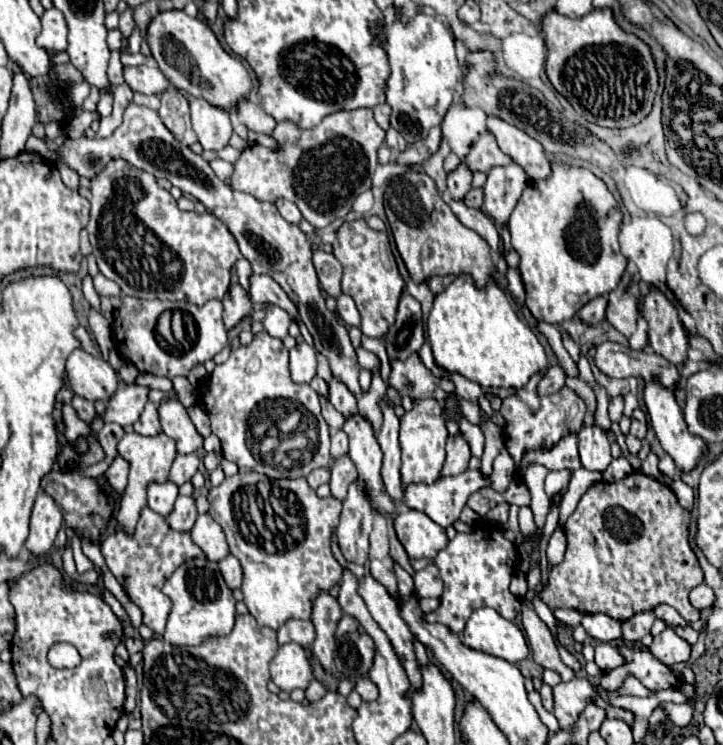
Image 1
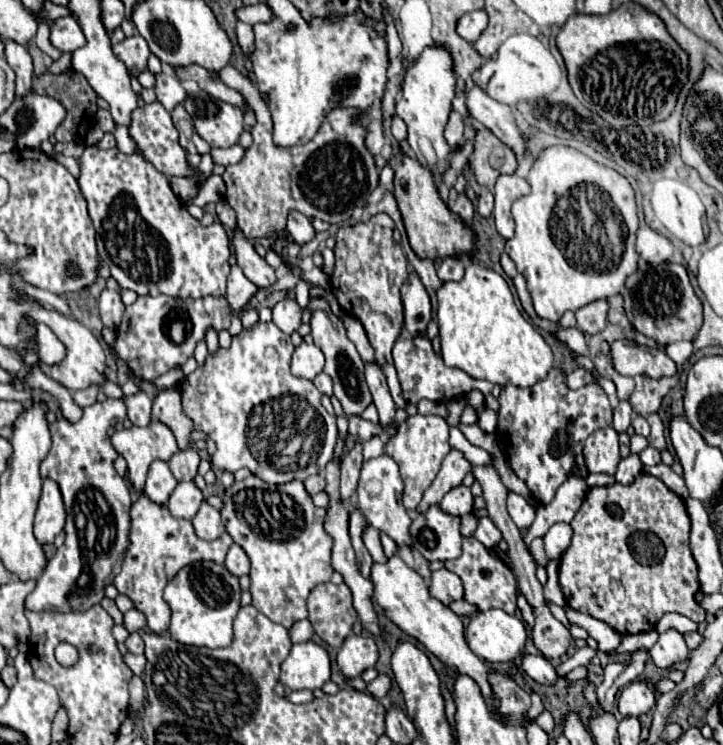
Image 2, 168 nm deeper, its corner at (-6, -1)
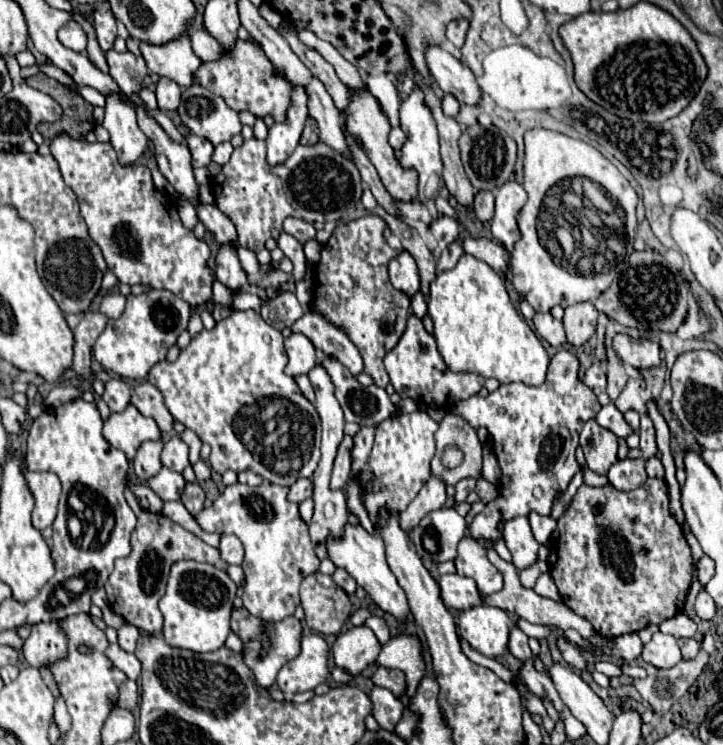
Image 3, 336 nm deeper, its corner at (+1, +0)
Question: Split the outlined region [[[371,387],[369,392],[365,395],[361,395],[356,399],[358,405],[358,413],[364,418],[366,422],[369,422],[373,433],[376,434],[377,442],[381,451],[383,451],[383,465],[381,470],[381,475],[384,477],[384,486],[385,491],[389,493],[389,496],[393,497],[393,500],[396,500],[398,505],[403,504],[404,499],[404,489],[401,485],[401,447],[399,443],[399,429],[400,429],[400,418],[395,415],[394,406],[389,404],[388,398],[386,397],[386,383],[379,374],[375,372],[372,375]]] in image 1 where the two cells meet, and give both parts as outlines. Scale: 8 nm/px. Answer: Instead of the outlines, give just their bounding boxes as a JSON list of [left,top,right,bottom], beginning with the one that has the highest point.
[[356,372,387,434],[376,398,404,505]]

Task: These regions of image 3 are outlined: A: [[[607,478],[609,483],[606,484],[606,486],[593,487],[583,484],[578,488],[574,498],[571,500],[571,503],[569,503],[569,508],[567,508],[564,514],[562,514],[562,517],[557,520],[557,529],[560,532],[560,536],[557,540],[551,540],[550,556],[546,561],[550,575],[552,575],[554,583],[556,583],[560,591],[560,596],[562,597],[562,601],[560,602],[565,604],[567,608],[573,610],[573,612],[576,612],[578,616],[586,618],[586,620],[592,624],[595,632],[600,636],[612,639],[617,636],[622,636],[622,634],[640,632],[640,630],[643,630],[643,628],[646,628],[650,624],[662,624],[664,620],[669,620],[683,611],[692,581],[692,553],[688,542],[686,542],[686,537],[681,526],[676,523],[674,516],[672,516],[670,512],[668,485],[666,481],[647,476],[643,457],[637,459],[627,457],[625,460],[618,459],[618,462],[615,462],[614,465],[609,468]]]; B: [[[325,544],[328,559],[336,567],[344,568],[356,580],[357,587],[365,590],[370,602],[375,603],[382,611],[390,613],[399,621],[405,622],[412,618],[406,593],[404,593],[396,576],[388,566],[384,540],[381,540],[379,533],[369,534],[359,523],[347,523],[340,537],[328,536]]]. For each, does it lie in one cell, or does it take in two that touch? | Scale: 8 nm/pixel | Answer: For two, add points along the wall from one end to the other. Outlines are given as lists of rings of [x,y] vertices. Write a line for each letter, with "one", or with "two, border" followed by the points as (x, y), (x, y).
A: two, border (648, 476), (639, 486), (631, 490), (617, 489), (609, 483)
B: one

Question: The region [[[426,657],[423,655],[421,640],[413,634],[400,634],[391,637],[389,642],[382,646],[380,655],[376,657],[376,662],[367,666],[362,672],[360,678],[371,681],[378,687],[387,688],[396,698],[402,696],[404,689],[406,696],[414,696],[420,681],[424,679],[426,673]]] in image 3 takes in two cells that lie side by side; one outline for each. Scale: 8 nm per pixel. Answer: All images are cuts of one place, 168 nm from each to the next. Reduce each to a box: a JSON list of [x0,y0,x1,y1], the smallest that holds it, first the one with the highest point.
[[360,634,426,698],[371,667,407,699]]

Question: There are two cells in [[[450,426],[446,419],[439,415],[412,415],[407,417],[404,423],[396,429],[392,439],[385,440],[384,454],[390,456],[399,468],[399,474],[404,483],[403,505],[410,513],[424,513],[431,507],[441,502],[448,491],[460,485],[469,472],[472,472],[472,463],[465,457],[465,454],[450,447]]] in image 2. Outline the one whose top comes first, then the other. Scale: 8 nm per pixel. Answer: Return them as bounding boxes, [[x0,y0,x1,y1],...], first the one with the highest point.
[[384,415,451,512],[415,449,472,513]]

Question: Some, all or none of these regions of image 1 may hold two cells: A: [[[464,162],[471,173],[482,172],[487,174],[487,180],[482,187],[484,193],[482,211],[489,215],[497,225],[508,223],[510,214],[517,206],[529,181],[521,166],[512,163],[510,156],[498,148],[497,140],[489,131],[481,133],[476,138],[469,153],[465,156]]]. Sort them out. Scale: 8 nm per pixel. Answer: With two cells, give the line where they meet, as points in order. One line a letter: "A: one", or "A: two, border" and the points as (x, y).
A: two, border (511, 163), (496, 166), (487, 175)

